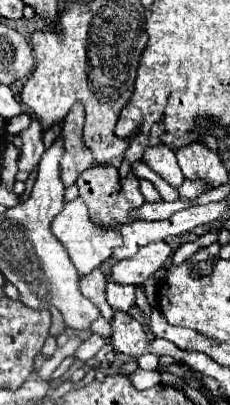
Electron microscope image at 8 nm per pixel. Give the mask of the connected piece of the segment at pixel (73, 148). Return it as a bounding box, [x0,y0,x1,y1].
[60,101,93,187]

